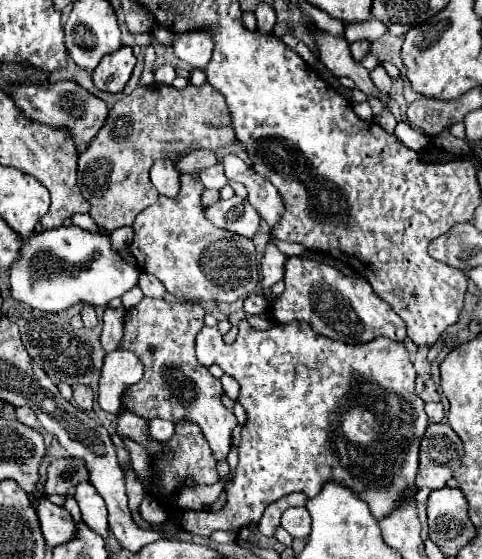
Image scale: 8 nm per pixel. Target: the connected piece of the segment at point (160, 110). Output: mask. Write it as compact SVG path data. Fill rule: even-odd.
M208 83L202 87L188 85L186 89L178 91L168 85L150 85L150 87L136 87L128 97L118 101L108 117L100 133L90 141L90 145L78 157L78 187L84 199L90 203L90 217L96 221L98 227L104 231L114 231L124 225L132 225L132 217L136 217L144 207L152 205L158 197L154 189L148 169L154 165L156 159L170 159L174 155L186 155L196 149L218 149L230 143L236 143L236 133L232 129L232 119L228 113L228 105L224 97Z

